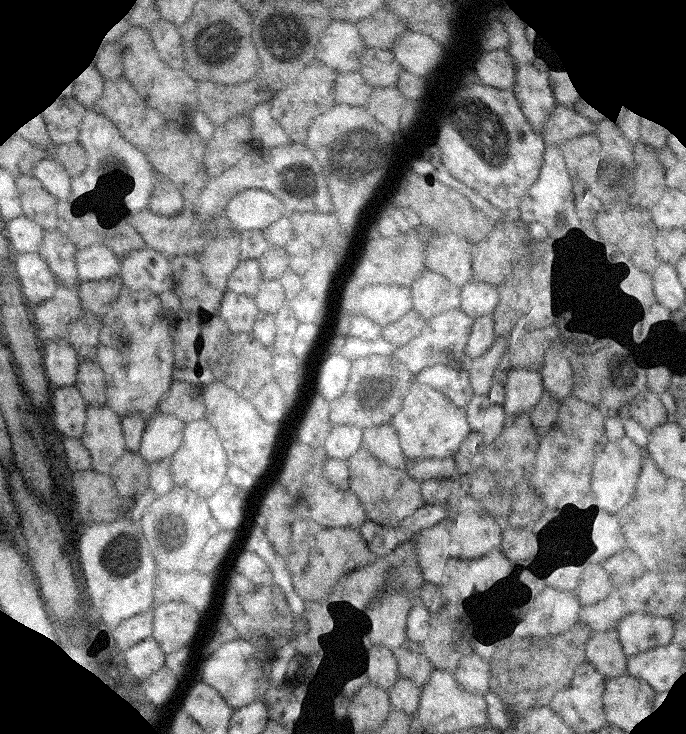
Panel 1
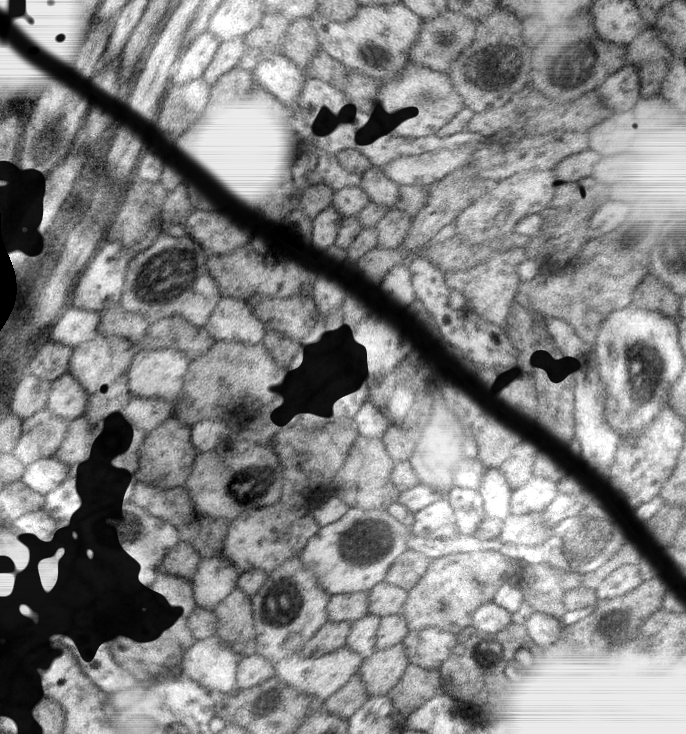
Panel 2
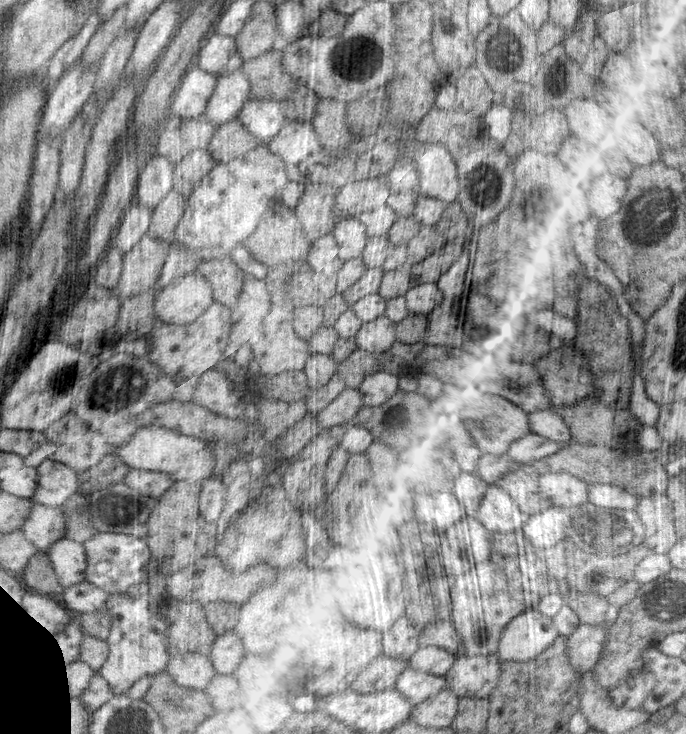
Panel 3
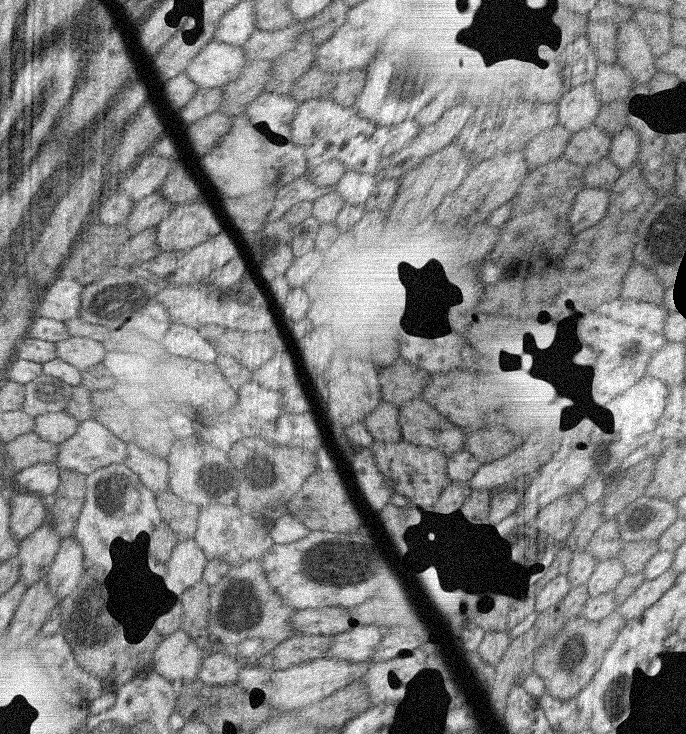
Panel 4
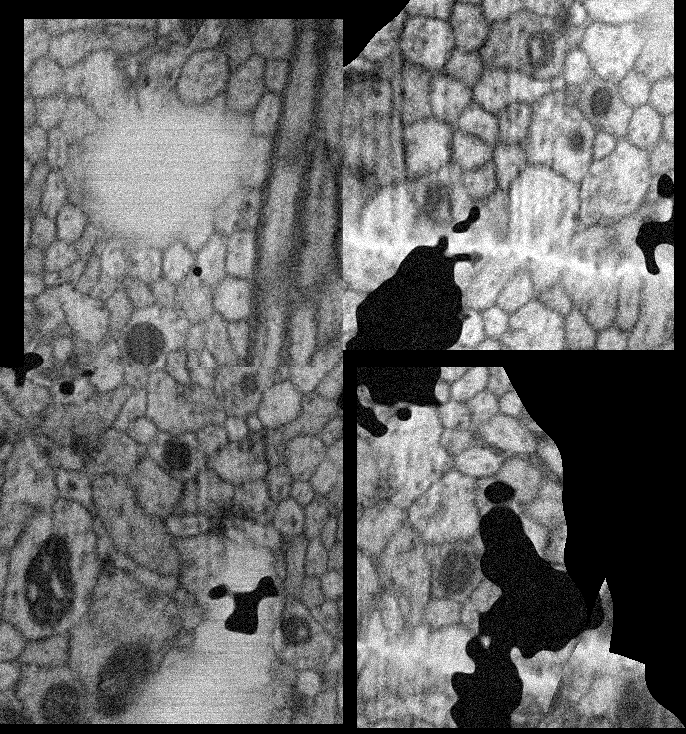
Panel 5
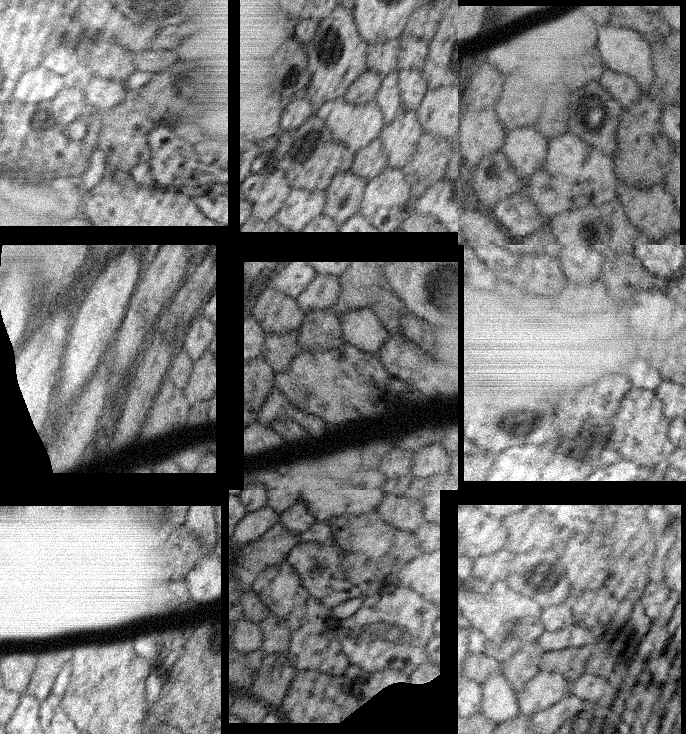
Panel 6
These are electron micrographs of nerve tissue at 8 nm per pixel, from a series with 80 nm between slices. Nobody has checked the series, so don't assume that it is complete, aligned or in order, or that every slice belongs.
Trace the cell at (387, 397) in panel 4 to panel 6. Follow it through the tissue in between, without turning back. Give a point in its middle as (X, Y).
(532, 529)

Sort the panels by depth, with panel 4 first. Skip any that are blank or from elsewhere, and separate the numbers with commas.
4, 2, 6, 5, 3, 1

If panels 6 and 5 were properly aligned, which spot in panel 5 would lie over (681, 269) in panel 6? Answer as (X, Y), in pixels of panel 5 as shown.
(281, 452)

